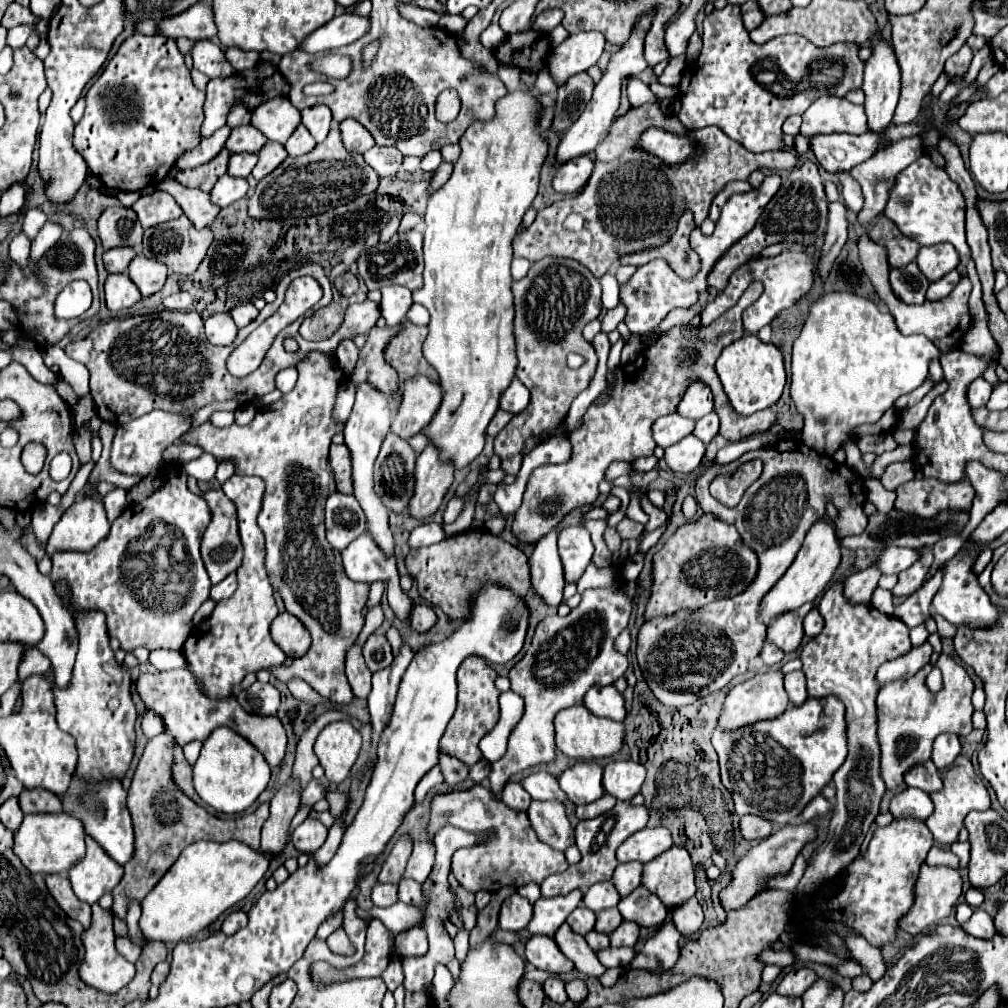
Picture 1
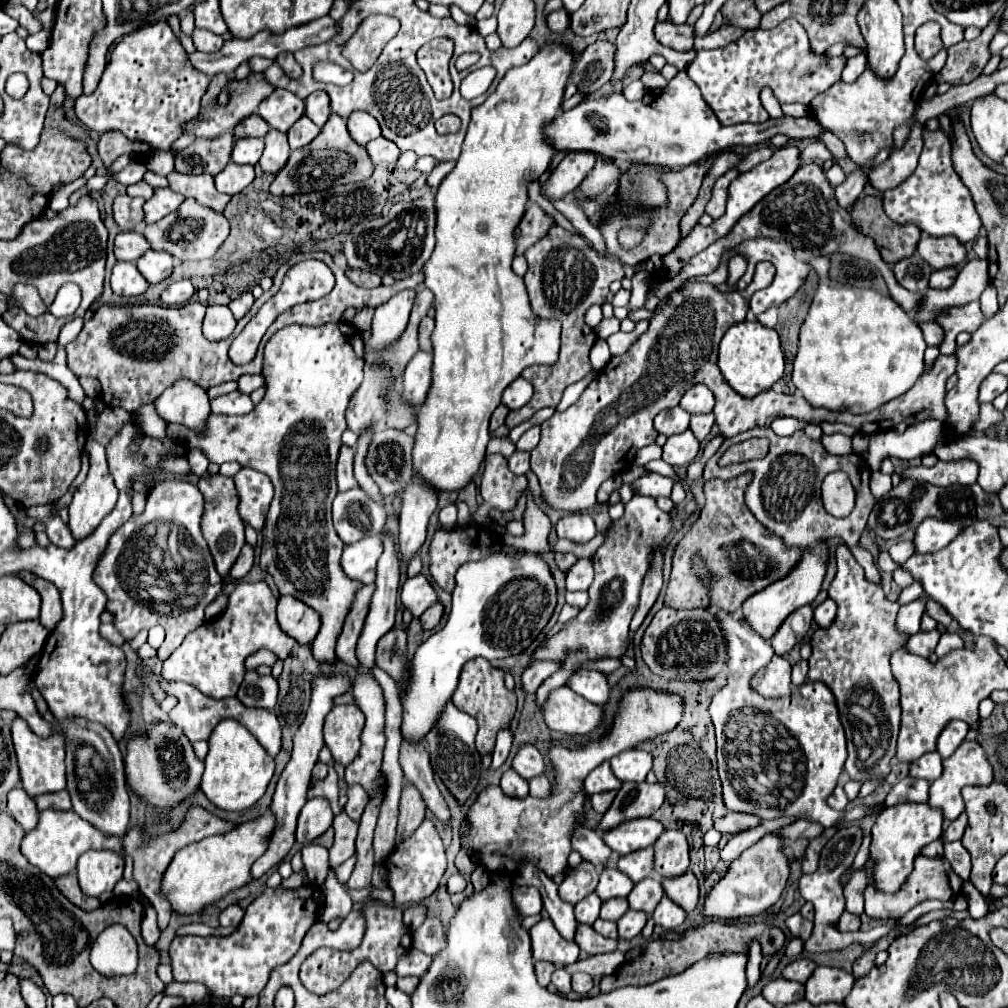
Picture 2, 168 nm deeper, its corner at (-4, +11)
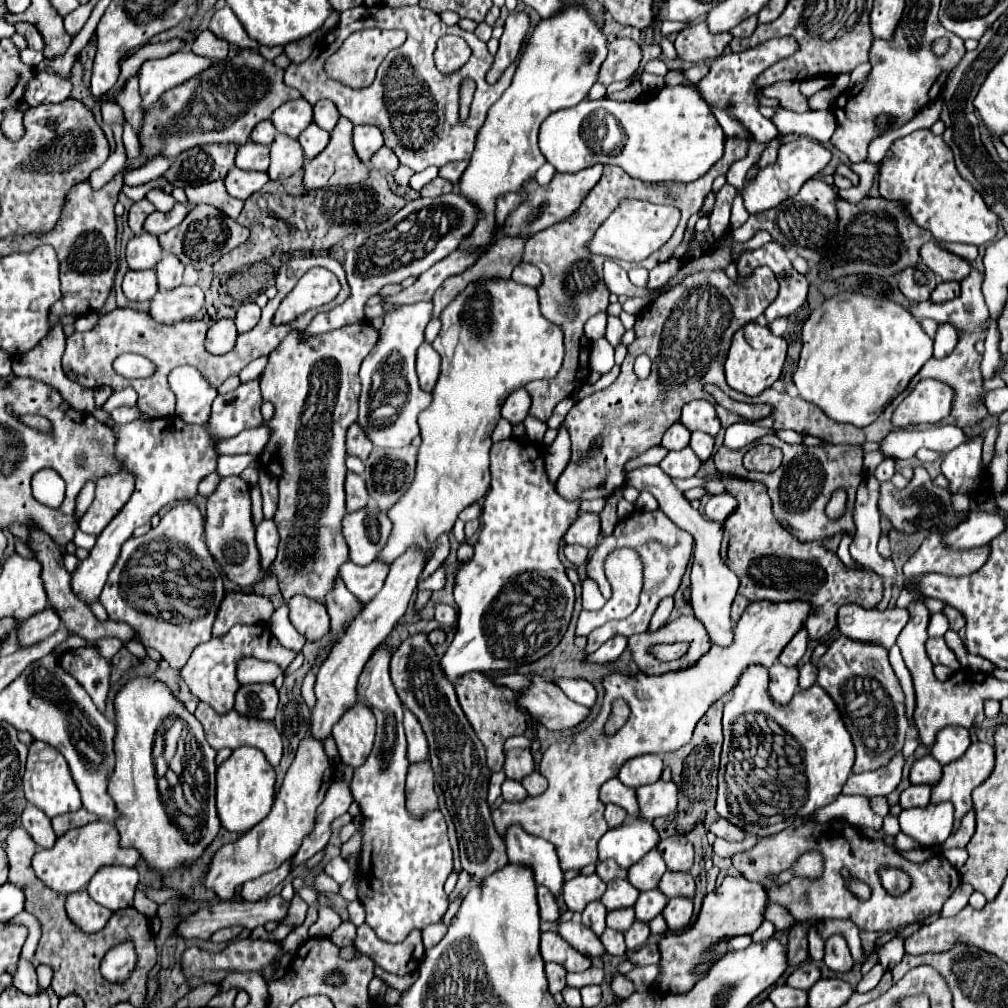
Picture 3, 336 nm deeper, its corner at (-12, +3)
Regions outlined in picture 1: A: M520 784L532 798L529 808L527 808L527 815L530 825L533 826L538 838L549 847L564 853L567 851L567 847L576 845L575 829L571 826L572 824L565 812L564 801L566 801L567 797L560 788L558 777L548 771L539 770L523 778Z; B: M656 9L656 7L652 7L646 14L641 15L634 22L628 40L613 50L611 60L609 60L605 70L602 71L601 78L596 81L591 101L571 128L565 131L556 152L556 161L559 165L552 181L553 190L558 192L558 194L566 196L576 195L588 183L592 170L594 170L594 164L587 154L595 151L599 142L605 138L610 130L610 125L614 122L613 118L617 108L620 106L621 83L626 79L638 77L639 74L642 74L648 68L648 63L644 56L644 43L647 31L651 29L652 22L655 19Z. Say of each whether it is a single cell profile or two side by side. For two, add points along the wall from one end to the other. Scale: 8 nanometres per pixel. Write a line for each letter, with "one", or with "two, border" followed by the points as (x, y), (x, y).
A: two, border (532, 799), (559, 800), (563, 802)
B: two, border (586, 155), (576, 155), (559, 164)

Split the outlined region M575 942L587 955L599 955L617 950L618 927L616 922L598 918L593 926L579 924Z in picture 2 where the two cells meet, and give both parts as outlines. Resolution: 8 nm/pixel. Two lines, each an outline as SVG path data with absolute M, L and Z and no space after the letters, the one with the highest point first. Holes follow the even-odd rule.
M598 918L595 923L593 923L593 929L605 937L612 937L613 939L618 938L618 927L616 922Z
M579 924L578 934L575 934L575 942L581 951L593 956L617 950L619 940L597 933L593 926Z

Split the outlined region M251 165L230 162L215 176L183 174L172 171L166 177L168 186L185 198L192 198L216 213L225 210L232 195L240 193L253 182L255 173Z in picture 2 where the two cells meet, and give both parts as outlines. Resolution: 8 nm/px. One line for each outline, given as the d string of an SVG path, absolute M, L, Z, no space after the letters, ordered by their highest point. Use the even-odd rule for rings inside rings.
M230 162L217 175L214 176L214 184L217 191L226 195L236 195L253 182L255 173L251 165L239 165Z
M172 171L166 179L172 191L180 193L185 198L195 199L197 203L209 207L216 213L222 213L231 199L230 195L217 191L214 176L208 174L192 175Z

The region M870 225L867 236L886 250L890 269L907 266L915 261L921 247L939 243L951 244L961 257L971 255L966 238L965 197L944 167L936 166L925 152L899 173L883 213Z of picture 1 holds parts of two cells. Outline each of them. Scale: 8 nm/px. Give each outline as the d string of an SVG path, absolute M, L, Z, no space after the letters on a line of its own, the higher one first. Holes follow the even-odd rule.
M925 152L899 173L882 214L895 224L903 236L915 240L921 247L948 243L961 257L971 255L966 238L965 197L944 167L936 166Z
M877 215L870 225L867 236L875 245L886 250L890 269L907 266L915 261L921 245L903 236L885 215Z

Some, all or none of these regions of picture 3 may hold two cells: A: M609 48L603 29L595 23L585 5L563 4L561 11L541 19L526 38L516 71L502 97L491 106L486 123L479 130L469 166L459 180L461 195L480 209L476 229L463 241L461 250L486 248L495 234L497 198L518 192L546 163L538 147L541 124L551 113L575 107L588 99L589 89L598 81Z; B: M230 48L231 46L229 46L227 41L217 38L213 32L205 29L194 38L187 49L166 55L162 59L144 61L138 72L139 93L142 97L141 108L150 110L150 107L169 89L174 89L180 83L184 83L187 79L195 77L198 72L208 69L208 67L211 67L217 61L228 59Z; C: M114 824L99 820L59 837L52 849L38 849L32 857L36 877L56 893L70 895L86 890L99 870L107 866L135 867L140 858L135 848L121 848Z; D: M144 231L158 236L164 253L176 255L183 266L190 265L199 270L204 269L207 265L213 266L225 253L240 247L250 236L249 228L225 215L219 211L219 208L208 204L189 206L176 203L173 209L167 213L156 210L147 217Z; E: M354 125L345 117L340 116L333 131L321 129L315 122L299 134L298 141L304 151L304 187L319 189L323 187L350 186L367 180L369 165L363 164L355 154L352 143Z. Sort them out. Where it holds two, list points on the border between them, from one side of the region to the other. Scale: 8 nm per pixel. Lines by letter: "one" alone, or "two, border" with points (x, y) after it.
A: one
B: two, border (187, 48), (196, 55), (213, 58), (216, 61)
C: one
D: two, border (190, 206), (184, 219), (179, 224), (158, 236)
E: two, border (330, 132), (327, 144), (315, 156), (307, 160)

